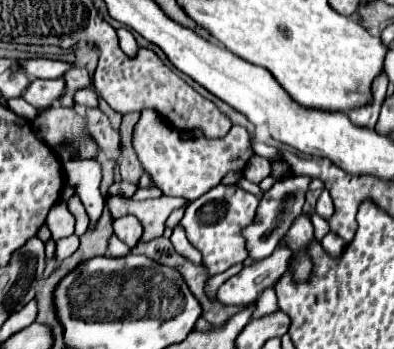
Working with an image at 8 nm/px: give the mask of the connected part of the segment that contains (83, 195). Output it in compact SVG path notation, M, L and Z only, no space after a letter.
M97 159L67 161L67 163L63 163L63 173L65 173L65 183L75 189L75 195L85 205L89 219L91 219L91 227L93 227L105 207L103 195L99 191L101 163Z

